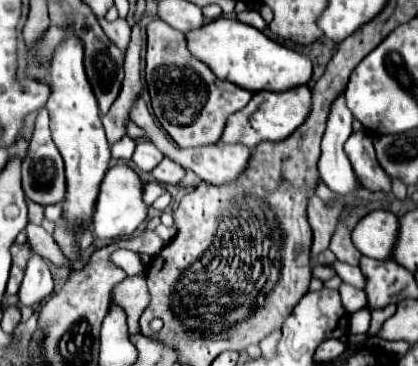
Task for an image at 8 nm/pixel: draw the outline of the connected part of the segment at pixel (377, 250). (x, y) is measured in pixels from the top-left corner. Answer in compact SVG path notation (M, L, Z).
M385 209L371 211L353 229L353 243L373 259L393 259L393 247L399 239L399 219Z

